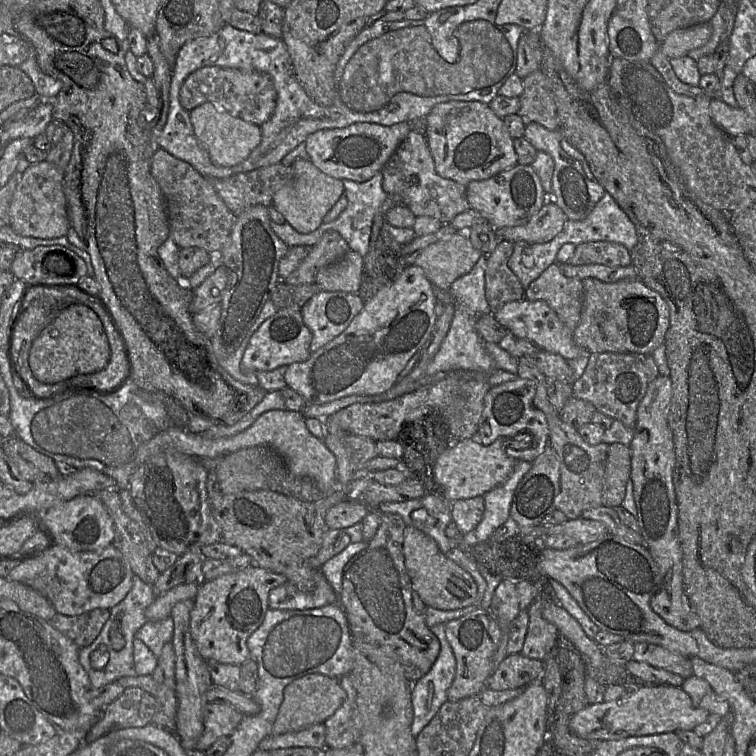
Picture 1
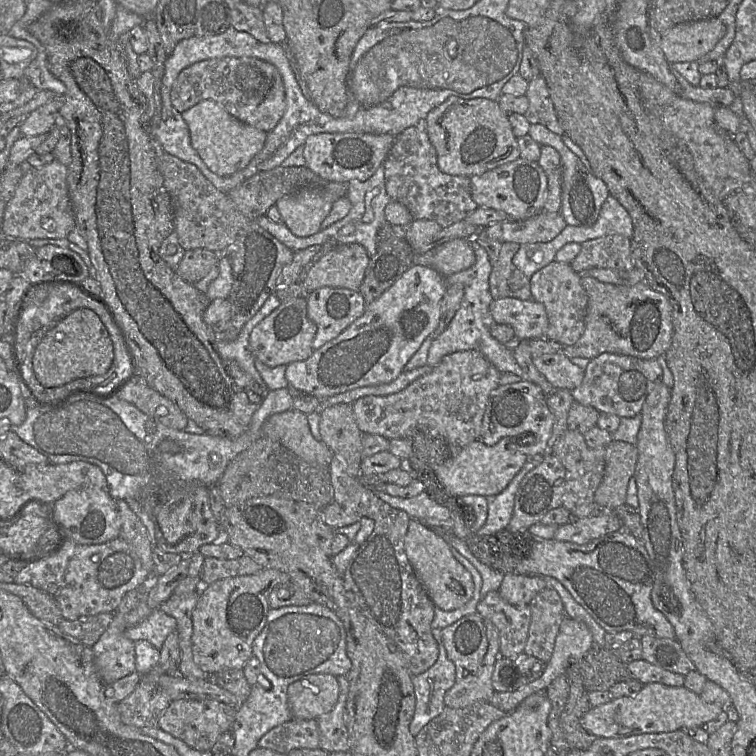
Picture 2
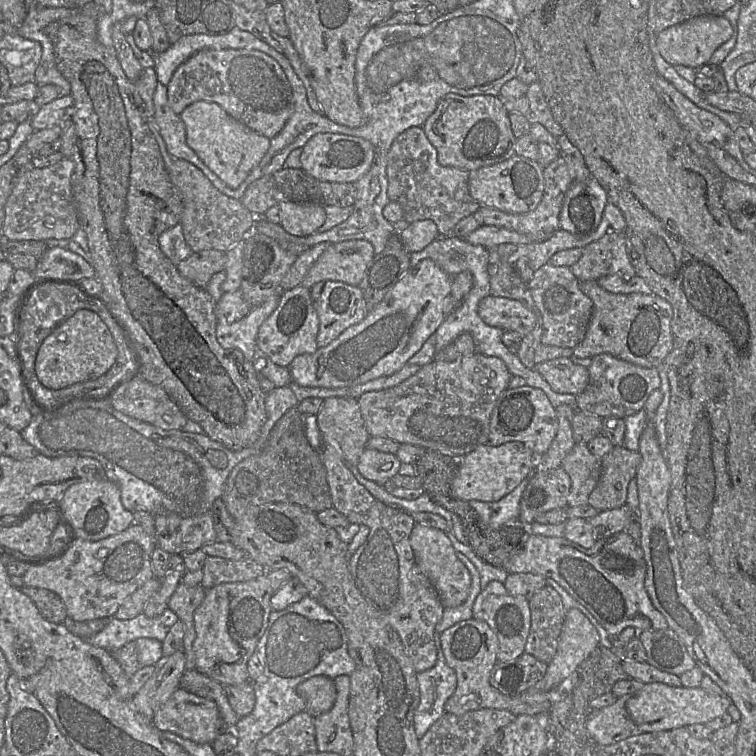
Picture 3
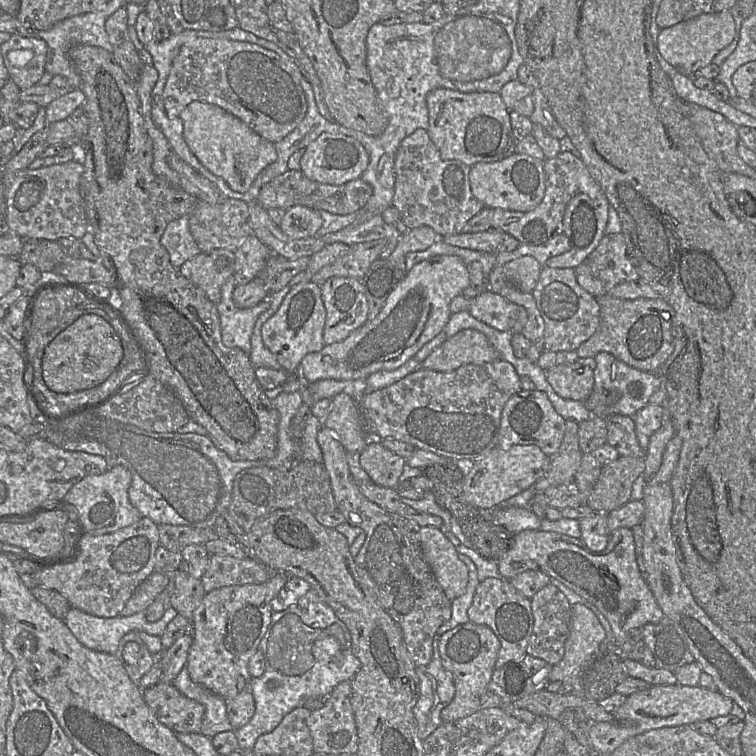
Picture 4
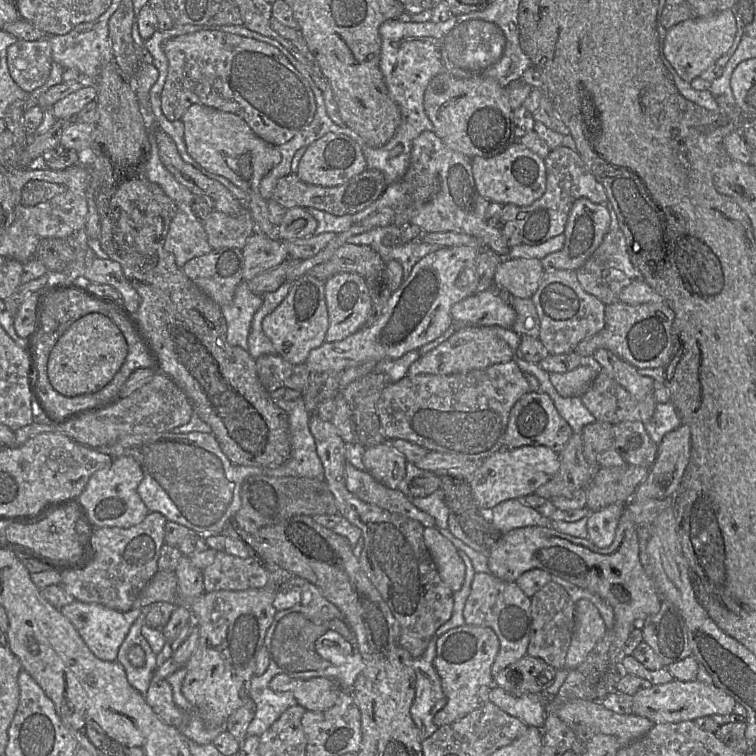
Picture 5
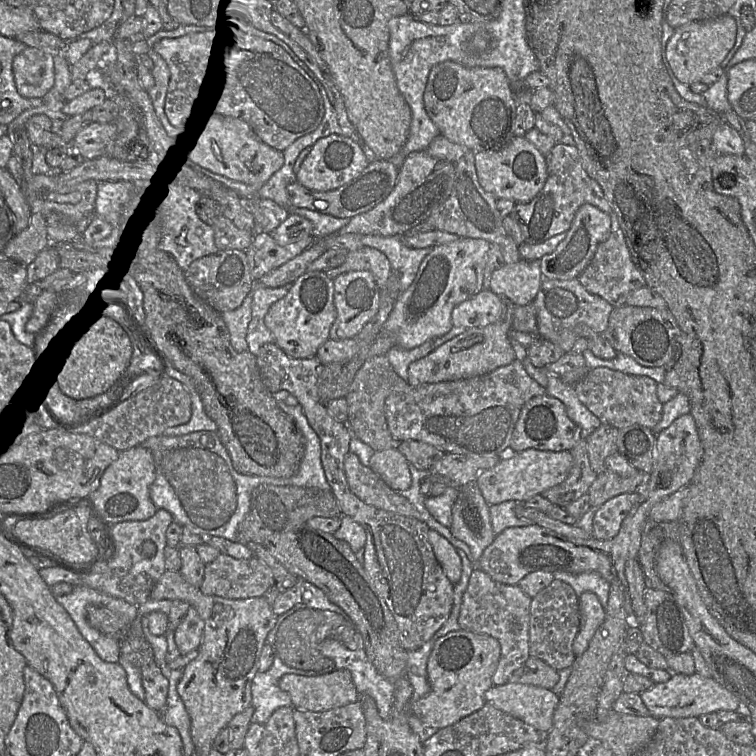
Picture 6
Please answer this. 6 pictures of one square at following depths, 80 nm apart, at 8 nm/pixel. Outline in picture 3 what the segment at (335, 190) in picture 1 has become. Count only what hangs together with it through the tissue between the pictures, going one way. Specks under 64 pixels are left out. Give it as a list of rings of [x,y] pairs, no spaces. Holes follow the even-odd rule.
[[[286,201],[278,204],[281,225],[291,235],[305,237],[314,234],[324,224],[326,211],[318,202]]]

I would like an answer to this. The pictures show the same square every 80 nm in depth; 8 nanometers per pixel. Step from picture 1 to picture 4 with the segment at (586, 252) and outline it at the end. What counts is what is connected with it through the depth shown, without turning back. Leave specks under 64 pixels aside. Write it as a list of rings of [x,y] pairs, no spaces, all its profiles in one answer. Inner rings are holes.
[[[612,233],[602,237],[597,247],[587,256],[587,258],[575,269],[578,284],[594,297],[610,295],[610,291],[620,283],[636,281],[640,279],[637,271],[629,261],[626,254],[626,242],[623,234]]]

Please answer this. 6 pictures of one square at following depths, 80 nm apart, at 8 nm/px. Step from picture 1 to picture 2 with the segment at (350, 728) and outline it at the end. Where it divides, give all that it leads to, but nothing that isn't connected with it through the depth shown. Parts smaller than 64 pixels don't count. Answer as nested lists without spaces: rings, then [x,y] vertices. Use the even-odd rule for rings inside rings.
[[[346,676],[336,677],[339,683],[339,696],[333,709],[317,719],[319,748],[332,752],[349,751],[349,735],[345,725],[345,708],[349,691]]]

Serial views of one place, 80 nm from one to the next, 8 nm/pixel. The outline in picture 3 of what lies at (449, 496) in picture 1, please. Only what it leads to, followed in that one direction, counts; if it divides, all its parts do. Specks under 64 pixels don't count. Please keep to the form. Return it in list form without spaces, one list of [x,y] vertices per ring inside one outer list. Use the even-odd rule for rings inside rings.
[[[516,441],[497,447],[481,445],[460,460],[451,484],[452,492],[456,497],[467,502],[470,500],[488,503],[498,501],[521,482],[528,480],[535,471],[538,457],[529,448]]]

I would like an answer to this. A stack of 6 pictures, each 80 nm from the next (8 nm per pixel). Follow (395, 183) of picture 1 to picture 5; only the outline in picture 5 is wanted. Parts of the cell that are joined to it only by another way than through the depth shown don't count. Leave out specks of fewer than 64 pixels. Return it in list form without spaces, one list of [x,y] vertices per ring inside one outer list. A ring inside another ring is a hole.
[[[423,131],[413,143],[408,168],[402,178],[410,195],[407,224],[417,225],[424,232],[456,232],[478,238],[485,247],[505,258],[508,247],[501,226],[491,226],[486,220],[490,201],[477,190],[471,158],[448,148],[433,132]]]

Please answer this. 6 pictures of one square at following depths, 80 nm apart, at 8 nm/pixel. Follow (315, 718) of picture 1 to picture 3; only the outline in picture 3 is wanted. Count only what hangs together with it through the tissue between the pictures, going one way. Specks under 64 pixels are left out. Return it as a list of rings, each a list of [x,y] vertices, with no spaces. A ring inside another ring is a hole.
[[[317,675],[301,682],[296,693],[304,700],[305,710],[312,717],[329,711],[336,698],[334,680]]]

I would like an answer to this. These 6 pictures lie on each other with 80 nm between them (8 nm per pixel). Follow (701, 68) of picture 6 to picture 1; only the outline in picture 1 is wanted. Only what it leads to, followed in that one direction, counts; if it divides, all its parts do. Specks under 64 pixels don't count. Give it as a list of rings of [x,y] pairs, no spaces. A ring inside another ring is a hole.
[[[709,22],[679,28],[668,34],[660,43],[660,49],[669,59],[682,57],[705,45],[711,34],[712,26]]]

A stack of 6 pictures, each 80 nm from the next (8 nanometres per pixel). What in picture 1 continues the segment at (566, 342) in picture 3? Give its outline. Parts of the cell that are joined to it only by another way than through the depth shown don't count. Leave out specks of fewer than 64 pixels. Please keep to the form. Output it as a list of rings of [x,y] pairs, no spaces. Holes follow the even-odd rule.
[[[557,262],[550,265],[531,282],[525,292],[525,298],[529,301],[546,302],[556,312],[559,319],[574,332],[583,308],[582,281],[566,277],[560,265]]]

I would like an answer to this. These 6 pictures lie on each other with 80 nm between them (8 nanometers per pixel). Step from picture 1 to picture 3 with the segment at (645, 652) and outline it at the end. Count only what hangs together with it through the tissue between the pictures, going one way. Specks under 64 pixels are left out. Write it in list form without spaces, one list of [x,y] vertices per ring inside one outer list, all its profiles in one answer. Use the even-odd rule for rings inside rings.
[[[670,628],[664,630],[643,630],[639,633],[647,655],[647,663],[680,676],[696,666],[683,641]]]

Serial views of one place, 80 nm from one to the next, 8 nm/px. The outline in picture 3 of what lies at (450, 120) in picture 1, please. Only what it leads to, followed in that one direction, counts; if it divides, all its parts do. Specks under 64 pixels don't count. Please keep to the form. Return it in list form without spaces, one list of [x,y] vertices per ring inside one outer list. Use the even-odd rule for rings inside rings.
[[[449,93],[440,99],[422,128],[437,150],[438,162],[442,166],[470,172],[505,161],[516,154],[517,138],[512,132],[509,112],[499,95],[462,96]]]

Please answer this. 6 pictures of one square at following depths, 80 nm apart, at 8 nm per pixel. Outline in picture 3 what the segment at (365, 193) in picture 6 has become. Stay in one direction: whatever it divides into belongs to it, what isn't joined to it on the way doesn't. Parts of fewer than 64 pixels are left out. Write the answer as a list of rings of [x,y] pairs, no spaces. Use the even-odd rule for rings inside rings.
[[[282,168],[276,172],[264,175],[249,184],[240,201],[255,217],[260,217],[264,216],[265,212],[272,206],[286,201],[312,201],[324,206],[347,207],[353,206],[355,199],[356,188],[352,182],[321,181],[307,174],[302,168]]]

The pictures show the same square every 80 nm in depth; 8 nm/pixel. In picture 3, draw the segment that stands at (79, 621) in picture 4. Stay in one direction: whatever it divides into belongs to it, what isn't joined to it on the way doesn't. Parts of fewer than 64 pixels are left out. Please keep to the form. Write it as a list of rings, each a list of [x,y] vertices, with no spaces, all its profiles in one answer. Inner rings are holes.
[[[168,607],[156,617],[147,617],[143,612],[130,619],[110,617],[109,623],[87,641],[91,645],[114,652],[138,638],[164,640],[178,616]]]

